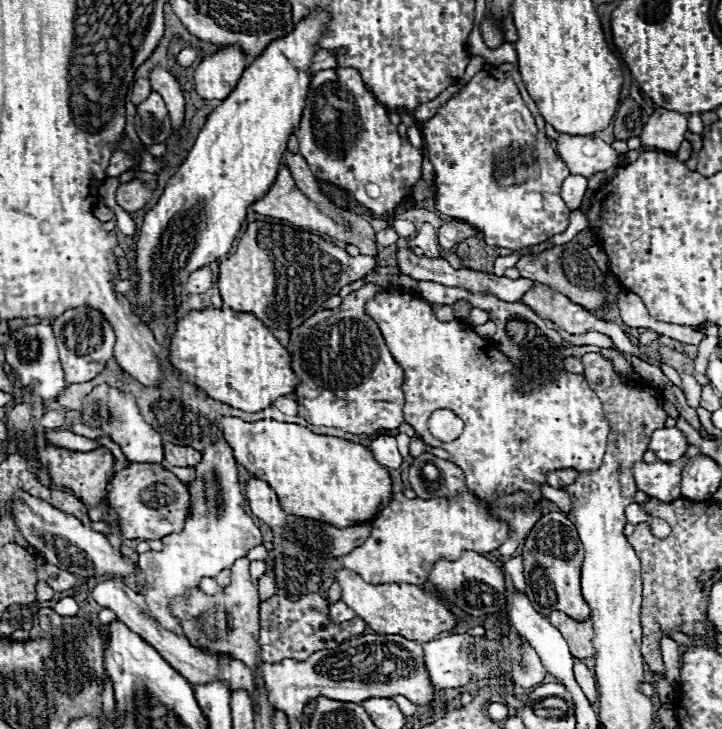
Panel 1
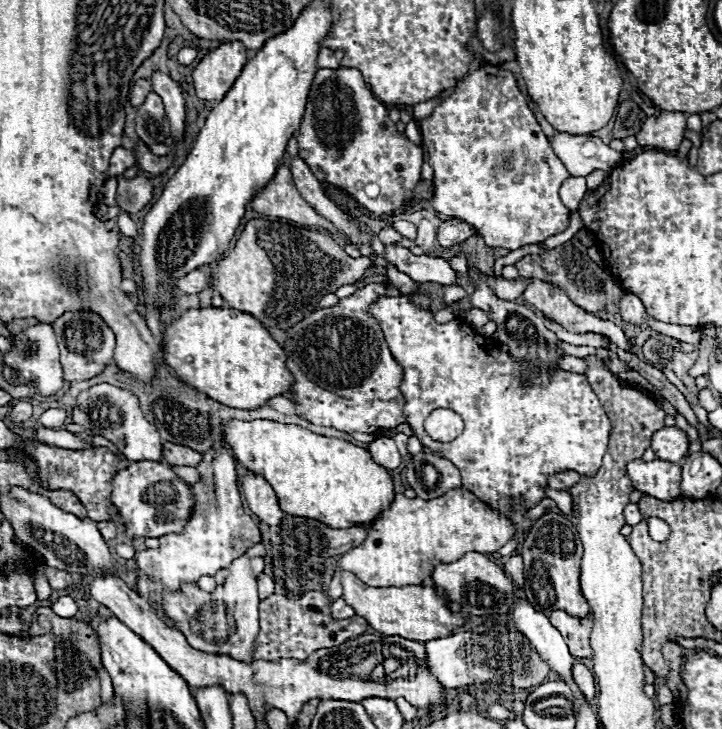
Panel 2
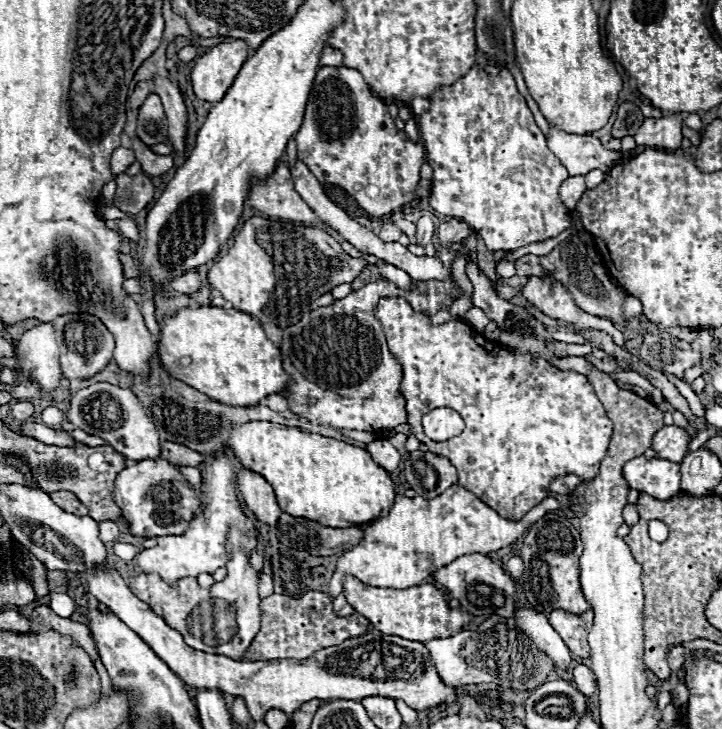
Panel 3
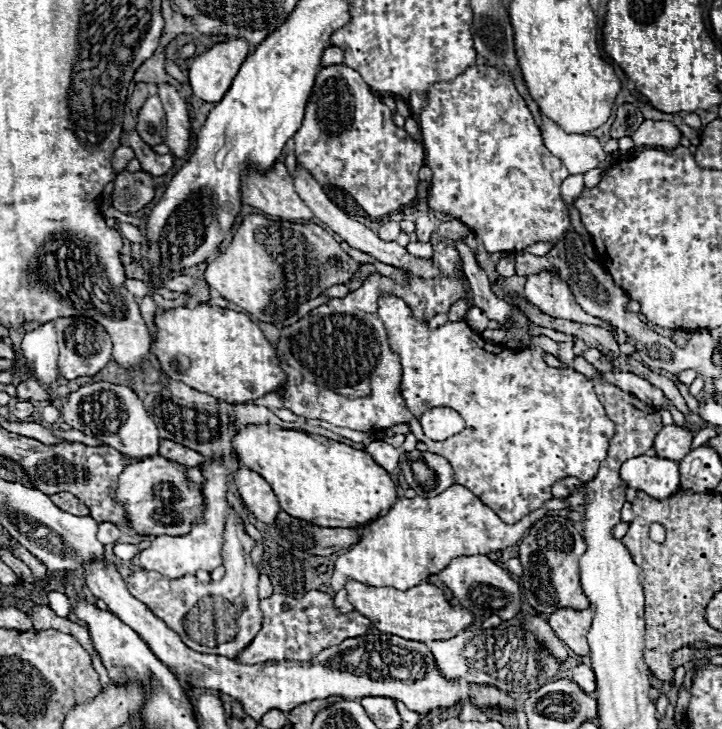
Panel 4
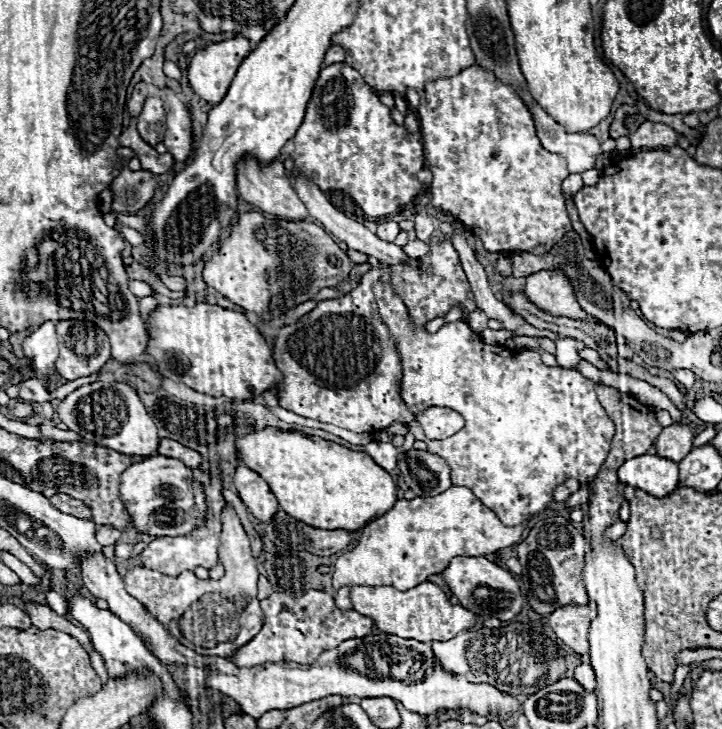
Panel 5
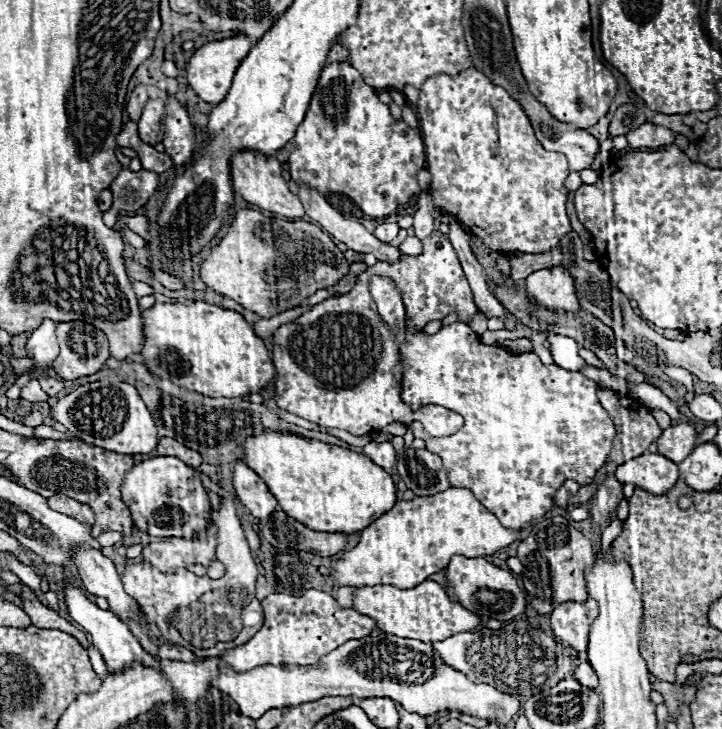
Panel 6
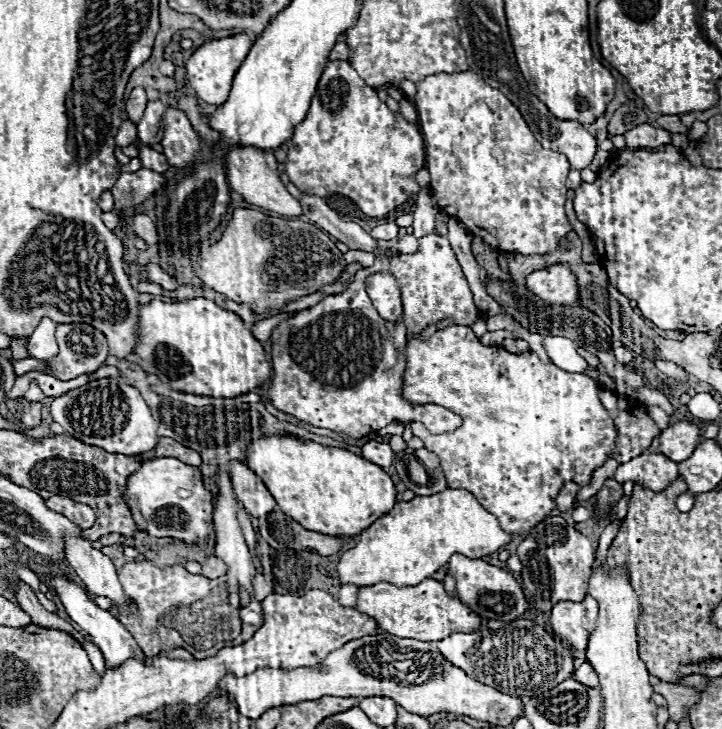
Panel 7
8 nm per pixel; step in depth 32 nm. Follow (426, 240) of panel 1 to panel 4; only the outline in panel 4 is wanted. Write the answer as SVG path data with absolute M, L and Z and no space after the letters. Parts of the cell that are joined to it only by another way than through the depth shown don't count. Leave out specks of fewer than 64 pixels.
M420 216L416 220L416 238L418 238L418 242L430 242L434 230L436 230L436 226L430 220L430 216Z

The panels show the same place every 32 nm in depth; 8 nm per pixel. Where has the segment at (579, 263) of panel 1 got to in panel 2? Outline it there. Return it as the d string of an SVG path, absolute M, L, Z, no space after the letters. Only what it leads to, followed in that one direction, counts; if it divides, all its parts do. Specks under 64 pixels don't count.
M576 238L556 246L554 250L546 252L546 254L528 254L522 260L516 262L516 268L520 272L522 278L538 278L542 282L548 282L560 290L564 290L570 300L574 304L578 304L580 308L584 308L586 312L608 312L608 314L616 314L618 312L618 302L622 296L620 286L616 286L610 278L610 274L606 274L602 268L598 268L586 254L586 246L580 244Z

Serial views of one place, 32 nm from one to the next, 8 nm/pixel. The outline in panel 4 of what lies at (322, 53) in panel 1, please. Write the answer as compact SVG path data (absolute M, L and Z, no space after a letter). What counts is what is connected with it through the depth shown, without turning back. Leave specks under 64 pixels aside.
M336 46L326 48L324 54L322 54L322 66L336 66L342 60L344 60L344 52L340 48L336 48Z

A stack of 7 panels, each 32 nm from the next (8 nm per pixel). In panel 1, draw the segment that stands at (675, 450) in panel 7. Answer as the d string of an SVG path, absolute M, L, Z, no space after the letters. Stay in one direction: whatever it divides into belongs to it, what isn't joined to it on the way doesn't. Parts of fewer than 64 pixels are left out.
M660 428L650 436L648 450L652 450L662 462L676 462L688 448L686 436L678 428Z

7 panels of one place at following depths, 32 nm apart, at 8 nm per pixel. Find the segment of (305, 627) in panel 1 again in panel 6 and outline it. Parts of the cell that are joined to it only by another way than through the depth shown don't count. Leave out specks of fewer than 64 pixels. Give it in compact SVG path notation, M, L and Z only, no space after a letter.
M308 590L304 596L270 594L262 600L264 626L244 646L218 656L238 672L252 670L264 664L316 664L320 656L338 648L346 640L364 638L374 630L374 620L360 616L354 608L340 608L336 600L322 590Z

